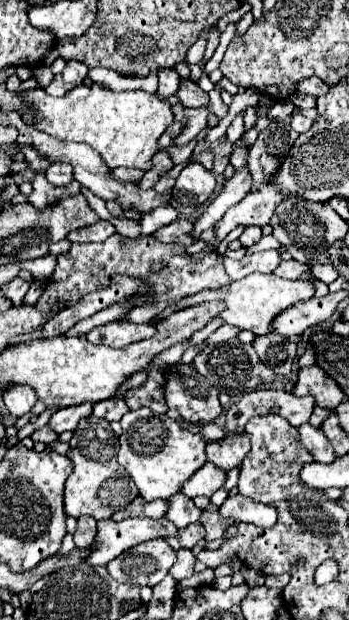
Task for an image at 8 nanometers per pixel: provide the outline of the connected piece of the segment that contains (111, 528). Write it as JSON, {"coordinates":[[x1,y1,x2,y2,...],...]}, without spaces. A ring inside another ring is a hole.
{"coordinates":[[125,519,125,521,97,521,97,537,95,543,89,547,87,557,83,559,87,565,107,565,111,559,115,559,115,555,123,553,127,547,133,547,137,543,155,539,155,537,173,537,177,533,177,527,173,527,173,523,169,523,167,519]]}

